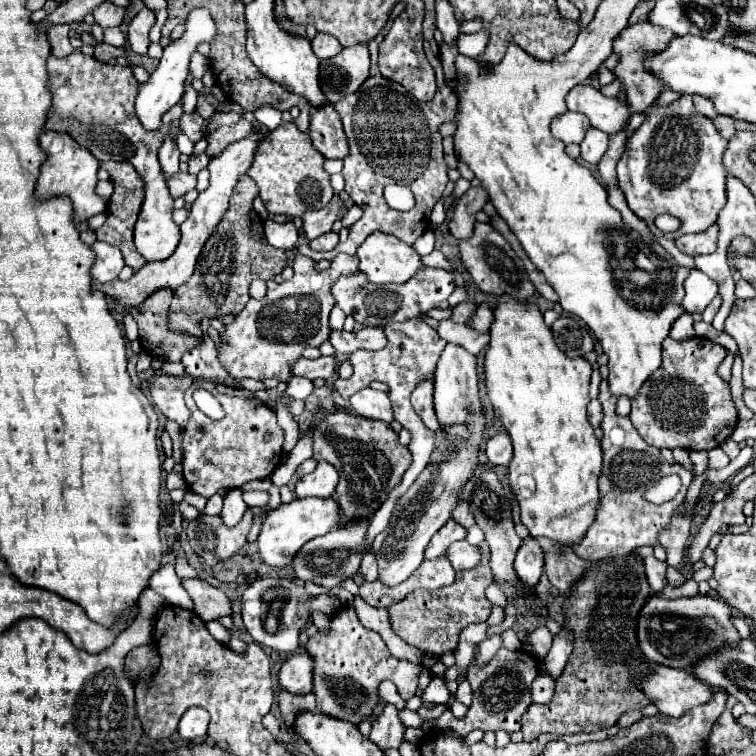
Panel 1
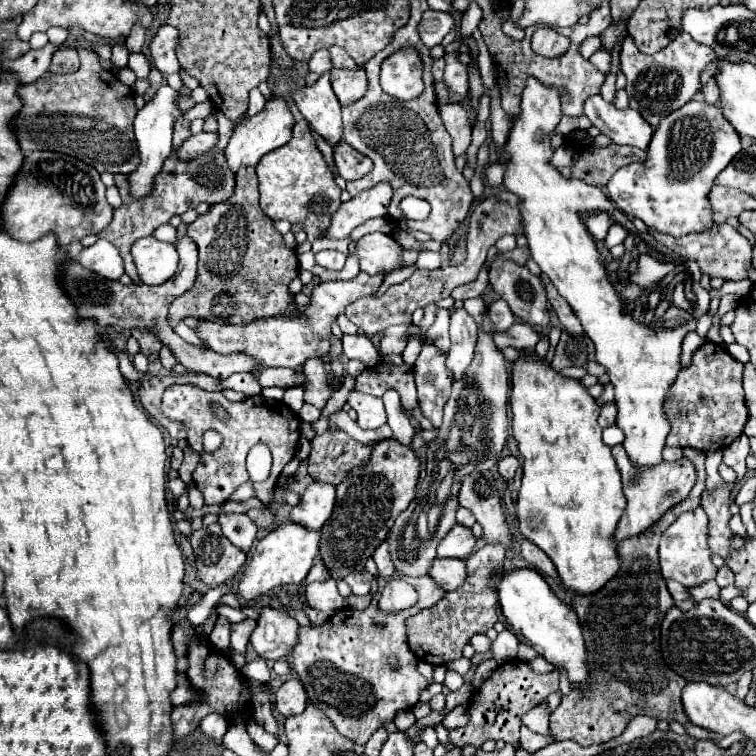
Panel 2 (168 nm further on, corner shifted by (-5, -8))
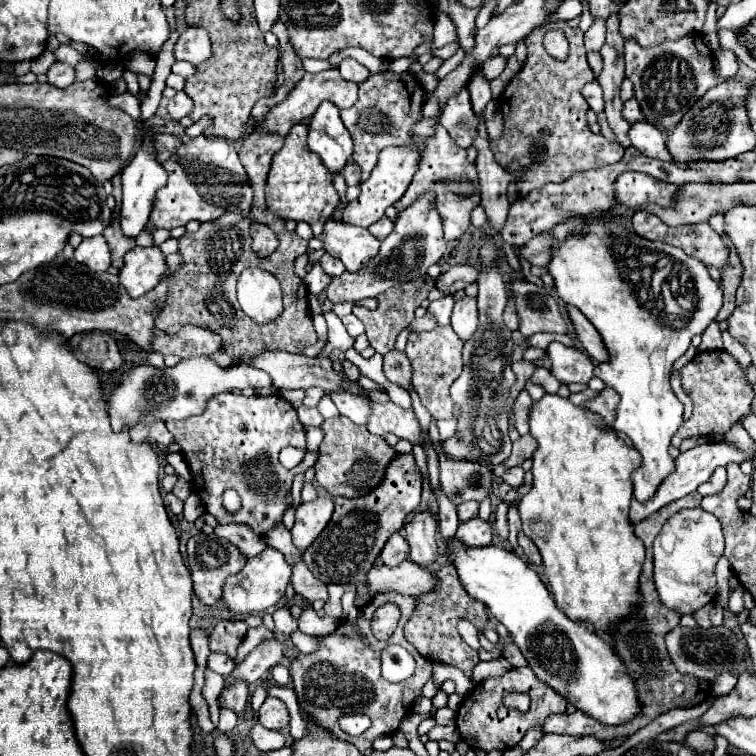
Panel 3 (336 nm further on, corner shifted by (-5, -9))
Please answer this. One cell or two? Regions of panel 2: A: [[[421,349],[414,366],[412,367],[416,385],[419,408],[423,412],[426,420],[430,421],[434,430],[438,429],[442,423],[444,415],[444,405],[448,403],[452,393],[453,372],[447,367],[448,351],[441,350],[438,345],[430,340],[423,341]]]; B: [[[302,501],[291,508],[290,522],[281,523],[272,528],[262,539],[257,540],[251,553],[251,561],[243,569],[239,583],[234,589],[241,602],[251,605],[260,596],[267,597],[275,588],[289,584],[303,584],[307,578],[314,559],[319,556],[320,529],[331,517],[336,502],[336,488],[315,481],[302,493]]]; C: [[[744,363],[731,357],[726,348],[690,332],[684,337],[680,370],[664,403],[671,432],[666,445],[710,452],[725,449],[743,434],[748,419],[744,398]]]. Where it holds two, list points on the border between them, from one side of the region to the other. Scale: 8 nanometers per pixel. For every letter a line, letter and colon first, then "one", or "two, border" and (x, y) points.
A: one
B: two, border (289, 522), (298, 523), (308, 529), (319, 531)
C: two, border (705, 339), (692, 353), (690, 363), (680, 369)

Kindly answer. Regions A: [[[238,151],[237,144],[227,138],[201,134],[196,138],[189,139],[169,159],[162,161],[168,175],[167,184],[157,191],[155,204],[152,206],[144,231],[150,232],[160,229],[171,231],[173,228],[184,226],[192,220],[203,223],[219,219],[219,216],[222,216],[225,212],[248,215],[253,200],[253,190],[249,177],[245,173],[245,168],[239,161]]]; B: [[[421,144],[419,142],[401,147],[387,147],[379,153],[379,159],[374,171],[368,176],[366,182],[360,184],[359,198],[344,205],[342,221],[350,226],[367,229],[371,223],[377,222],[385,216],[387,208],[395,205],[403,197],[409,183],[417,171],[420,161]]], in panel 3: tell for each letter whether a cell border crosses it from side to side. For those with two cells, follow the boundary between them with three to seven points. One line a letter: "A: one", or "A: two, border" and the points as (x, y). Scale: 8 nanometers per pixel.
A: one
B: one

